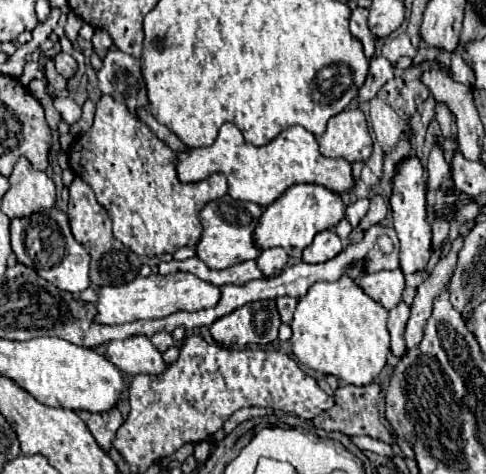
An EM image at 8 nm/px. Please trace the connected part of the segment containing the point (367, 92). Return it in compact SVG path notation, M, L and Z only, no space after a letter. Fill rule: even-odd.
M373 57L371 59L371 67L369 67L369 75L363 83L363 87L359 89L357 93L357 99L355 99L355 105L361 105L365 101L371 101L377 97L379 89L389 81L393 79L395 75L395 67L391 61L387 61L385 57Z

